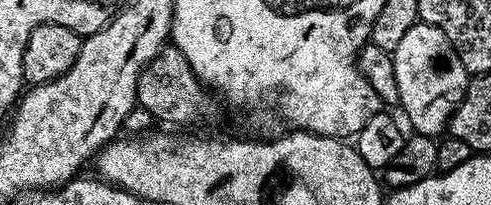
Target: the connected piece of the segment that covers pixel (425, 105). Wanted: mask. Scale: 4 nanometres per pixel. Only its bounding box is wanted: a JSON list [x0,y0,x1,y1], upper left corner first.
[392,22,471,137]

